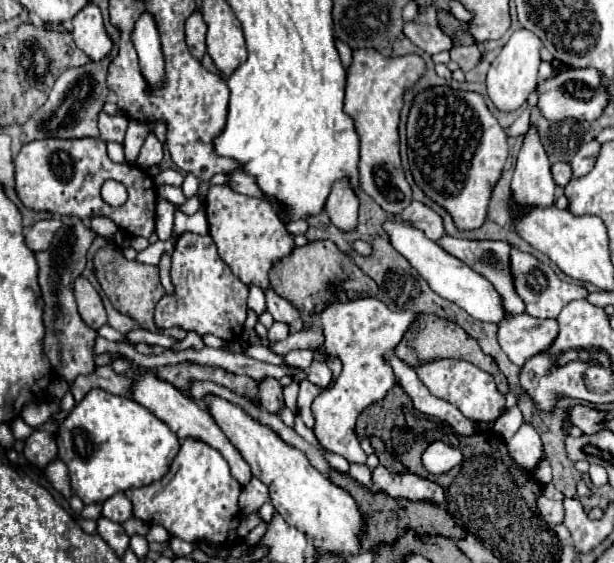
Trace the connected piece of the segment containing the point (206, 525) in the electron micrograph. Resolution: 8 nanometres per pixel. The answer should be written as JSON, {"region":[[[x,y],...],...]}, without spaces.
{"region":[[[181,439],[181,451],[175,457],[169,473],[161,481],[125,491],[125,495],[133,503],[133,515],[141,521],[163,525],[173,537],[179,537],[183,541],[209,541],[211,545],[219,547],[229,547],[231,543],[235,545],[239,541],[239,493],[241,485],[231,477],[229,465],[219,455],[219,451],[195,439]]]}

